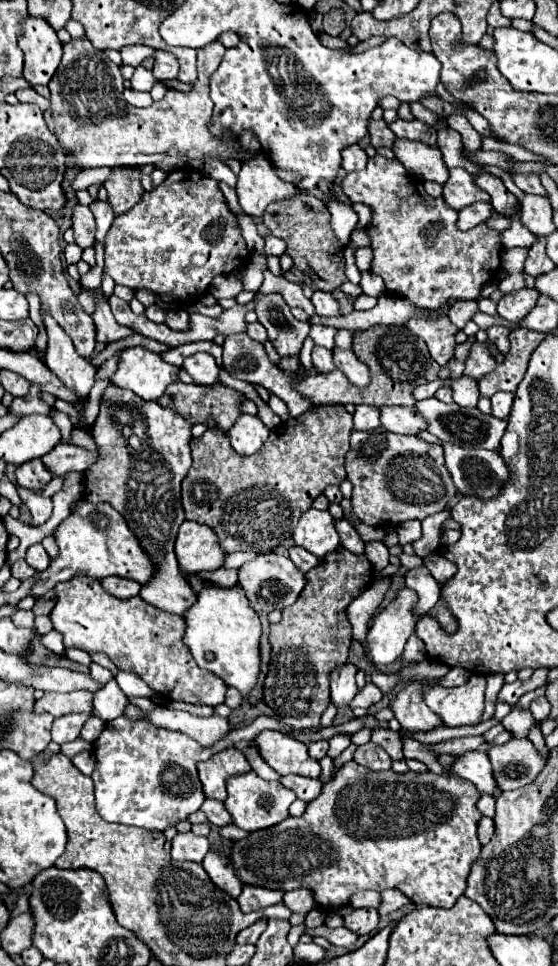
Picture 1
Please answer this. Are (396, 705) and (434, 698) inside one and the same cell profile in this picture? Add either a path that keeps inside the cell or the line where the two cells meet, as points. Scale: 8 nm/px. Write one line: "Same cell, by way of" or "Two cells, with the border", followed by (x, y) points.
Two cells, with the border (429, 686), (422, 689), (423, 700), (426, 707), (429, 707), (441, 718), (444, 725)

